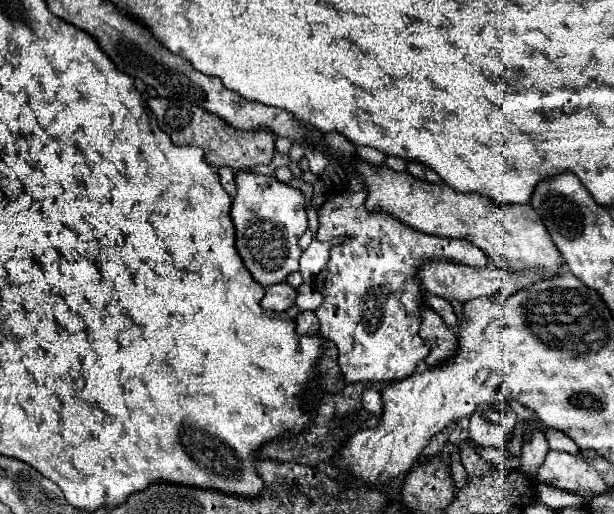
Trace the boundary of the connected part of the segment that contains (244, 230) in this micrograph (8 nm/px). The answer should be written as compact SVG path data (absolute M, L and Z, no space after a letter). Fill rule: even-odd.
M236 171L236 189L230 217L236 229L236 249L240 259L262 287L286 281L290 273L298 271L298 259L302 255L298 239L308 229L302 191L290 187L288 183L280 183L274 177L250 171ZM254 229L256 233L248 237L248 231Z

